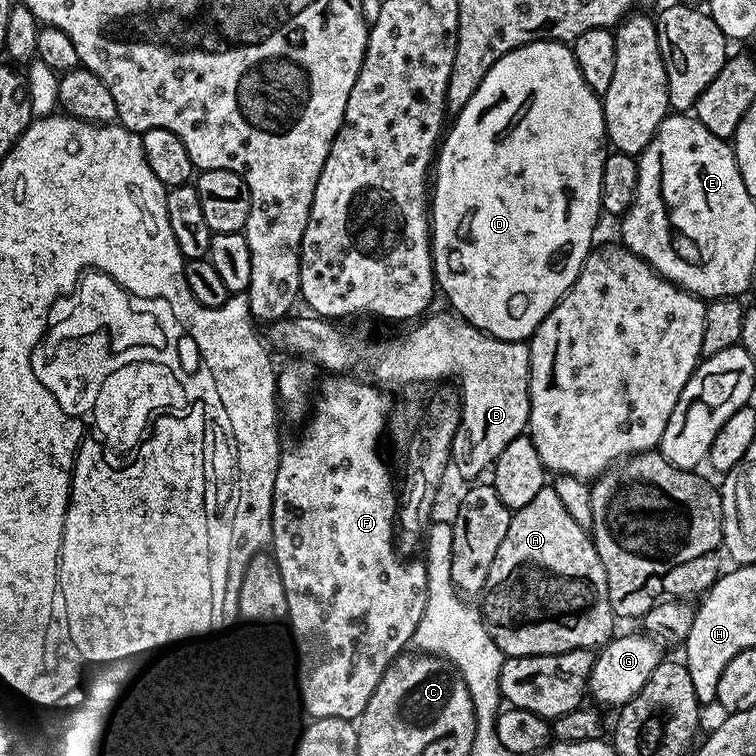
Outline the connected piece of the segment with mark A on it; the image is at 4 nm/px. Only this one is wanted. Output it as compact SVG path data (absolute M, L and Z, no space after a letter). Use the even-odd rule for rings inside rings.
M552 486L538 490L526 506L511 513L511 518L510 530L506 530L506 538L502 538L498 554L494 554L494 566L490 566L486 586L478 600L478 609L490 638L501 648L505 657L556 655L579 648L596 650L607 644L614 632L614 617L608 601L606 570L598 558L596 541L589 529L575 520L566 506L562 506L562 498ZM523 568L545 572L548 576L538 577L536 584L512 584L512 579Z

